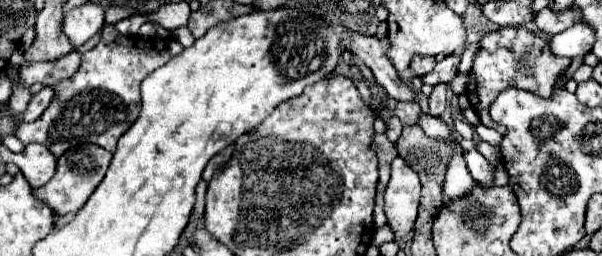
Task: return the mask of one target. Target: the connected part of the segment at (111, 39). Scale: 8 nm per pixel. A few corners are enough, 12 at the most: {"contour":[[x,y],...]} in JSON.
{"contour":[[104,26],[22,144],[114,152],[142,80],[184,48]]}

